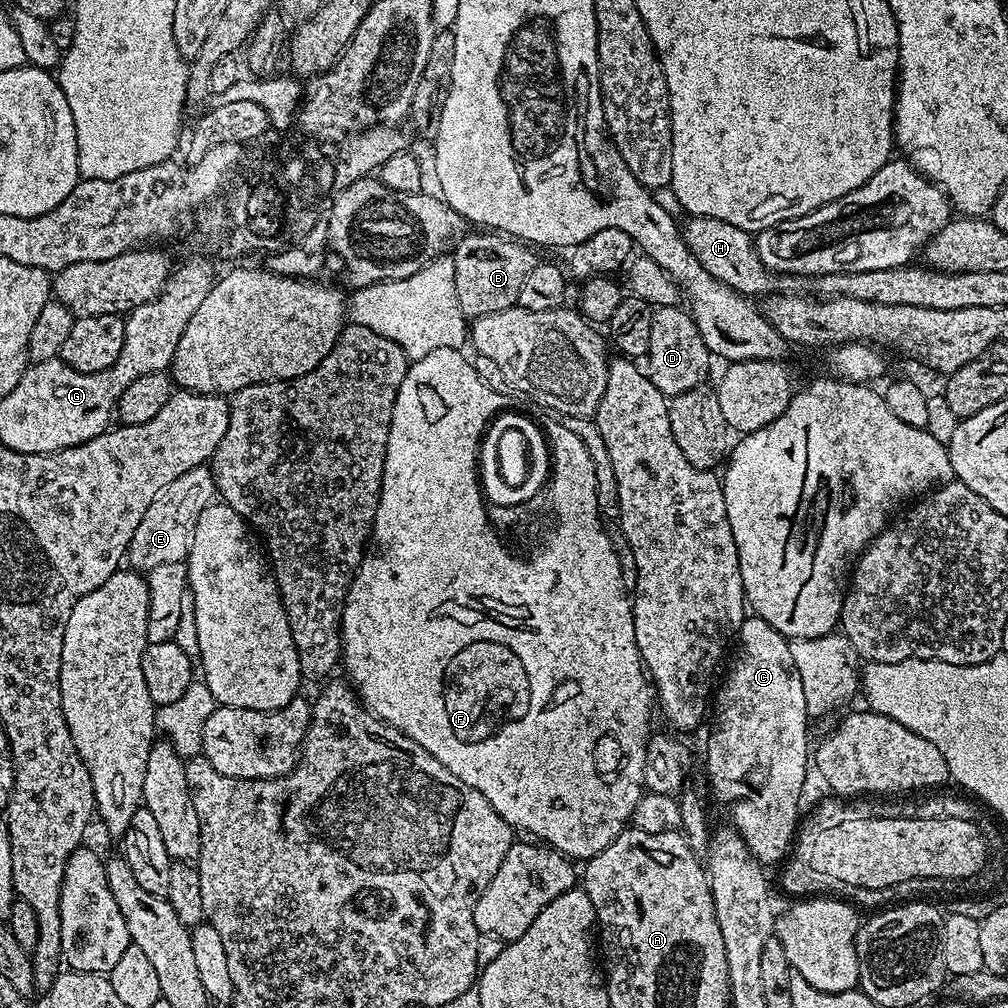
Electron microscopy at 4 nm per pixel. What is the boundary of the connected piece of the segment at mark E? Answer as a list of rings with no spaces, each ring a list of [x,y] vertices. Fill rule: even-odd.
[[[201,466],[194,470],[186,470],[170,486],[162,486],[142,514],[142,522],[138,522],[138,530],[134,530],[134,538],[130,538],[130,546],[126,557],[129,569],[146,574],[154,566],[162,566],[162,562],[185,562],[194,538],[194,526],[198,526],[198,518],[206,506],[210,506],[217,499],[216,477],[212,469]]]

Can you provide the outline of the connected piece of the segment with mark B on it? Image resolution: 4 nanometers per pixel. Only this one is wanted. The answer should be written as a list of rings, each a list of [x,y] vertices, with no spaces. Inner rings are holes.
[[[472,230],[460,239],[451,253],[454,262],[454,290],[458,290],[458,306],[469,321],[477,320],[486,314],[517,307],[516,299],[522,290],[522,281],[526,278],[526,274],[530,274],[530,270],[534,270],[538,262],[538,256],[531,251],[535,252],[525,243],[492,230]]]

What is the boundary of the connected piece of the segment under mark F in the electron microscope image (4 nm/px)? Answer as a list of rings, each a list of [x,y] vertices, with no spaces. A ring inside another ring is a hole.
[[[443,348],[443,349],[442,349],[442,350],[434,350],[434,354],[426,354],[426,358],[422,358],[422,359],[421,359],[421,360],[413,360],[413,361],[411,361],[411,363],[409,363],[409,366],[408,366],[408,373],[407,373],[407,374],[406,374],[406,378],[402,378],[402,386],[401,386],[401,387],[400,387],[400,389],[399,389],[399,390],[398,390],[398,394],[397,394],[397,395],[396,395],[396,410],[395,410],[395,413],[394,413],[394,415],[393,415],[393,418],[392,418],[392,421],[391,421],[391,422],[390,422],[390,438],[389,438],[389,439],[388,439],[388,445],[387,445],[387,446],[386,446],[386,462],[385,462],[385,463],[384,463],[384,473],[383,473],[383,474],[382,474],[382,486],[381,486],[381,487],[380,487],[380,501],[379,501],[379,502],[378,502],[378,510],[377,510],[377,511],[376,511],[376,517],[375,517],[375,518],[374,518],[374,522],[373,522],[373,523],[372,523],[372,535],[371,535],[371,536],[369,536],[369,537],[368,537],[368,547],[367,547],[367,548],[365,548],[365,549],[364,549],[364,557],[362,557],[362,559],[360,559],[360,565],[359,565],[359,566],[358,566],[358,567],[356,567],[356,574],[355,574],[355,576],[353,576],[353,578],[352,578],[352,584],[351,584],[351,585],[350,585],[350,586],[349,586],[349,587],[348,587],[348,596],[347,596],[347,597],[346,597],[346,599],[344,599],[344,607],[343,607],[343,608],[341,608],[341,609],[340,609],[340,646],[341,646],[341,649],[342,649],[342,668],[345,668],[345,670],[346,670],[346,671],[348,671],[348,677],[346,677],[346,680],[347,680],[347,683],[348,683],[348,684],[349,684],[349,685],[351,685],[351,687],[352,687],[352,688],[353,688],[353,689],[355,689],[355,691],[356,691],[356,692],[357,692],[357,693],[358,693],[358,699],[359,699],[359,701],[360,701],[360,703],[361,703],[361,704],[363,704],[363,705],[364,705],[364,707],[365,707],[365,708],[367,708],[367,709],[368,709],[368,711],[369,711],[369,712],[372,712],[372,713],[374,713],[374,714],[375,714],[375,716],[377,716],[377,717],[378,717],[378,718],[379,718],[379,719],[380,719],[380,720],[384,720],[384,721],[386,721],[386,723],[388,723],[388,724],[393,724],[393,726],[395,726],[395,728],[396,728],[396,729],[398,729],[398,731],[400,731],[400,732],[401,732],[401,733],[402,733],[402,734],[406,734],[406,735],[407,735],[407,736],[409,736],[409,737],[410,737],[410,739],[412,739],[412,740],[413,740],[413,741],[414,741],[414,742],[418,742],[418,746],[422,746],[422,750],[426,750],[426,751],[427,751],[427,752],[429,752],[429,753],[430,753],[430,754],[434,754],[434,758],[438,758],[438,762],[442,762],[442,766],[446,766],[446,770],[450,770],[450,774],[454,774],[454,778],[462,778],[462,782],[466,782],[466,786],[474,786],[474,790],[478,790],[478,794],[482,794],[482,798],[486,798],[486,802],[490,802],[490,806],[492,806],[492,807],[493,807],[493,808],[494,808],[494,810],[495,810],[495,811],[496,811],[496,812],[497,812],[497,813],[498,813],[498,815],[500,815],[500,816],[501,816],[501,818],[503,818],[503,820],[505,820],[505,821],[506,821],[506,822],[507,822],[507,824],[511,824],[511,825],[512,825],[512,827],[513,827],[513,829],[518,829],[518,828],[521,828],[521,829],[522,829],[522,830],[526,830],[526,831],[530,831],[530,832],[531,832],[531,833],[533,833],[533,834],[536,834],[536,835],[537,835],[537,836],[538,836],[538,838],[539,838],[539,839],[540,839],[540,841],[541,841],[541,842],[543,842],[543,843],[544,843],[544,844],[545,844],[545,845],[547,845],[547,847],[549,847],[549,848],[555,848],[555,849],[556,849],[556,851],[557,851],[557,852],[562,852],[562,853],[564,853],[564,855],[565,855],[565,856],[567,856],[567,857],[569,857],[569,858],[571,858],[571,859],[572,859],[572,860],[573,860],[573,861],[576,861],[576,862],[587,862],[587,860],[589,860],[589,859],[590,859],[590,858],[591,858],[591,856],[597,856],[597,854],[599,854],[599,852],[601,852],[601,851],[602,851],[602,850],[606,850],[606,846],[610,846],[610,842],[614,842],[614,838],[618,838],[618,834],[619,834],[619,833],[620,833],[620,832],[623,832],[623,831],[624,831],[624,829],[625,829],[625,828],[627,828],[627,827],[629,827],[629,824],[630,824],[630,821],[631,821],[631,819],[632,819],[632,815],[633,815],[633,814],[634,814],[634,810],[635,810],[635,807],[636,807],[636,806],[638,806],[638,802],[639,802],[639,800],[640,800],[640,798],[641,798],[641,795],[642,795],[642,789],[643,789],[643,788],[644,788],[644,763],[645,763],[645,762],[646,762],[646,754],[647,754],[647,753],[648,753],[648,741],[649,741],[649,739],[650,739],[650,731],[649,731],[649,732],[648,732],[648,723],[650,723],[650,722],[651,722],[651,720],[652,720],[652,708],[651,708],[651,706],[650,706],[650,705],[648,705],[648,694],[649,694],[649,698],[650,698],[650,692],[649,692],[649,689],[648,689],[648,692],[647,692],[647,690],[646,690],[646,689],[644,689],[644,680],[645,680],[645,684],[646,684],[646,669],[645,669],[645,667],[644,667],[644,665],[643,665],[643,664],[641,664],[641,663],[640,663],[640,651],[639,651],[639,650],[638,650],[638,642],[637,642],[637,641],[636,641],[636,639],[635,639],[635,638],[634,638],[634,618],[633,618],[633,617],[632,617],[632,602],[631,602],[631,599],[630,599],[630,593],[629,593],[629,592],[628,592],[628,591],[627,591],[627,590],[626,590],[626,589],[624,589],[624,588],[623,588],[623,584],[622,584],[622,571],[621,571],[621,570],[619,570],[619,564],[618,564],[618,558],[616,558],[616,557],[615,557],[615,554],[614,554],[614,549],[613,549],[613,547],[612,547],[612,546],[610,546],[610,541],[609,541],[609,539],[608,539],[608,538],[607,538],[607,534],[606,534],[606,532],[605,532],[605,527],[606,527],[606,524],[605,524],[605,521],[604,521],[604,520],[603,520],[603,519],[602,519],[602,517],[601,517],[601,515],[600,515],[600,511],[599,511],[599,510],[598,510],[598,506],[597,506],[597,505],[596,505],[596,503],[597,503],[597,502],[598,502],[598,490],[597,490],[597,489],[596,489],[596,471],[595,471],[595,470],[594,470],[594,460],[593,460],[593,459],[592,459],[592,458],[590,458],[590,452],[589,452],[589,451],[588,451],[588,450],[586,450],[586,446],[585,446],[585,445],[584,445],[584,443],[583,443],[583,442],[582,442],[582,440],[581,440],[581,439],[580,439],[580,438],[578,438],[578,434],[574,434],[574,430],[566,430],[566,426],[565,426],[565,425],[564,425],[564,424],[563,424],[563,422],[561,422],[561,421],[560,421],[560,420],[559,420],[559,419],[556,419],[556,418],[552,418],[552,421],[550,421],[550,422],[549,422],[549,424],[546,424],[546,439],[547,439],[547,442],[548,442],[548,446],[549,446],[549,449],[550,449],[550,455],[551,455],[551,457],[552,457],[552,479],[551,479],[551,481],[552,481],[552,490],[551,490],[551,493],[550,493],[550,499],[552,499],[552,512],[553,512],[553,514],[554,514],[554,515],[556,515],[556,521],[554,521],[554,522],[553,522],[553,524],[552,524],[552,529],[550,529],[550,530],[549,530],[549,532],[548,532],[548,537],[546,537],[546,538],[545,538],[545,540],[544,540],[544,545],[542,545],[542,546],[541,546],[541,548],[540,548],[540,549],[538,549],[538,550],[537,550],[537,552],[536,552],[536,553],[534,553],[534,554],[533,554],[533,556],[532,556],[532,557],[530,557],[530,558],[529,558],[529,560],[519,560],[519,558],[518,558],[518,557],[516,557],[516,556],[511,556],[511,554],[510,554],[510,553],[508,553],[508,552],[507,552],[507,550],[506,550],[506,549],[504,549],[504,543],[505,543],[505,541],[504,541],[504,540],[503,540],[503,539],[501,539],[501,537],[500,537],[500,536],[498,536],[498,535],[497,535],[497,532],[496,532],[496,530],[495,530],[495,528],[494,528],[494,527],[493,527],[493,521],[492,521],[492,520],[491,520],[491,519],[490,519],[490,514],[489,514],[489,512],[487,512],[487,511],[486,511],[486,510],[482,510],[482,498],[481,498],[481,497],[480,497],[480,491],[479,491],[479,490],[478,490],[478,482],[477,482],[477,481],[476,481],[476,476],[475,476],[475,474],[474,474],[474,473],[473,473],[473,471],[472,471],[472,467],[471,467],[471,466],[472,466],[472,464],[473,464],[473,461],[472,461],[472,457],[471,457],[471,456],[472,456],[472,451],[473,451],[473,450],[474,450],[474,449],[475,449],[475,443],[474,443],[474,438],[475,438],[475,437],[476,437],[476,434],[477,434],[477,432],[480,432],[480,430],[481,430],[481,429],[482,429],[482,428],[486,428],[486,426],[494,426],[494,424],[498,424],[498,420],[500,420],[500,418],[502,418],[502,420],[506,420],[506,418],[510,418],[510,416],[513,416],[513,415],[514,415],[514,414],[516,414],[516,403],[517,403],[517,401],[516,401],[516,400],[515,400],[515,399],[513,399],[513,397],[512,397],[512,398],[510,398],[510,397],[511,397],[511,395],[509,395],[509,393],[508,393],[508,392],[499,392],[499,391],[498,391],[498,390],[490,390],[490,386],[486,386],[486,382],[482,382],[482,378],[478,378],[478,374],[477,374],[477,373],[476,373],[476,365],[475,365],[475,363],[473,363],[473,361],[472,361],[472,360],[471,360],[471,359],[469,359],[469,360],[467,360],[467,358],[466,358],[466,357],[464,357],[464,356],[463,356],[463,355],[464,355],[464,354],[465,354],[465,353],[464,353],[464,352],[463,352],[463,351],[461,351],[461,349],[458,349],[458,348]]]

